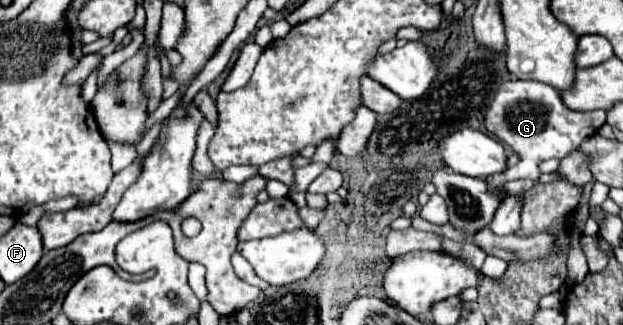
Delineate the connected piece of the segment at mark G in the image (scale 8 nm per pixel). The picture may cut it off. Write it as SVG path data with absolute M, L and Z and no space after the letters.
M508 80L496 92L492 104L484 114L484 126L490 134L494 134L500 142L504 142L512 152L518 154L520 162L500 176L488 176L488 192L492 196L504 196L502 188L512 180L538 180L540 178L540 162L548 158L564 158L570 150L578 148L588 136L594 136L602 124L606 122L606 112L590 110L590 112L574 112L564 106L560 100L560 92L556 88L548 88L548 84L536 84L530 80Z

